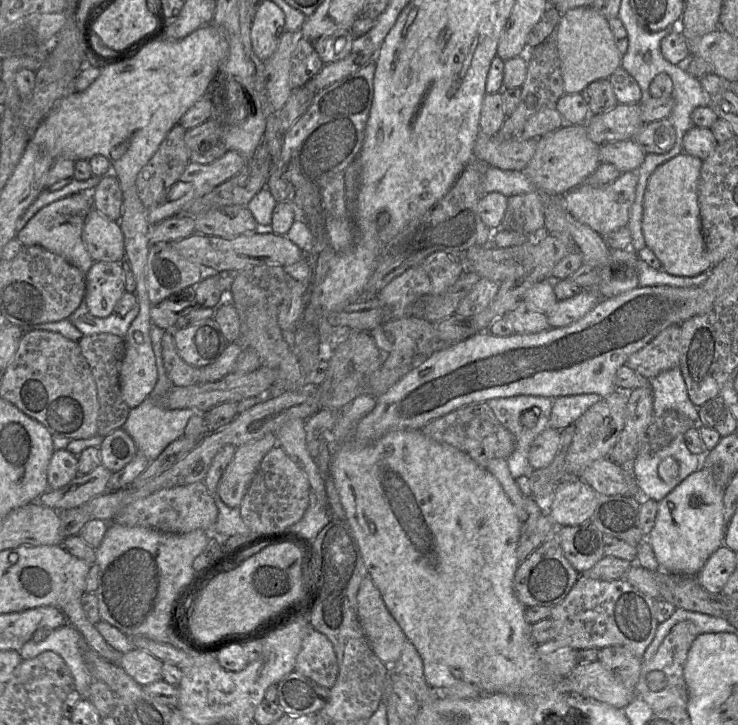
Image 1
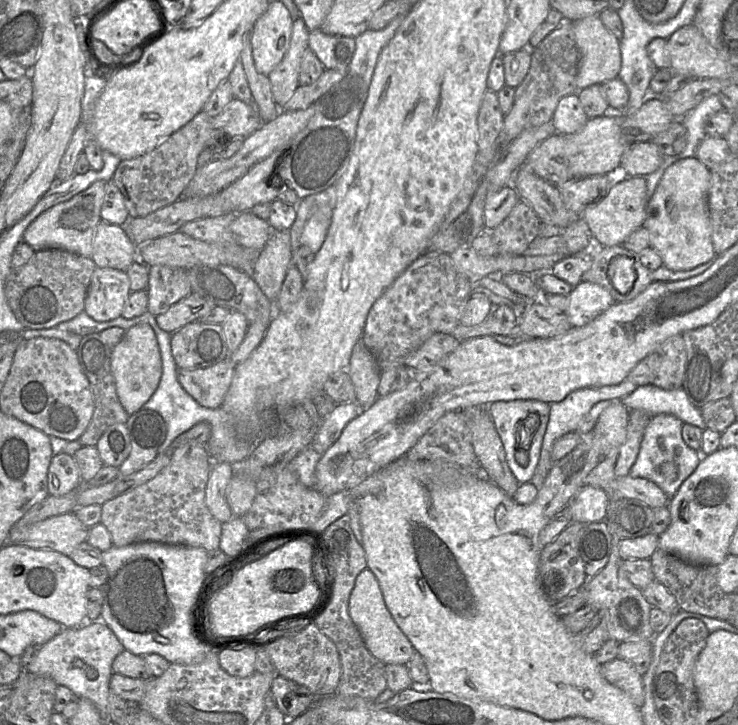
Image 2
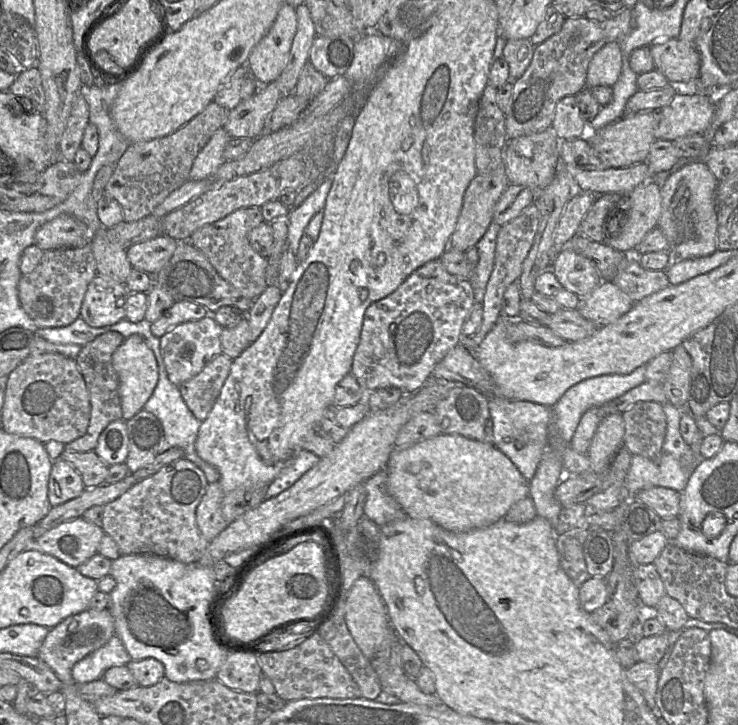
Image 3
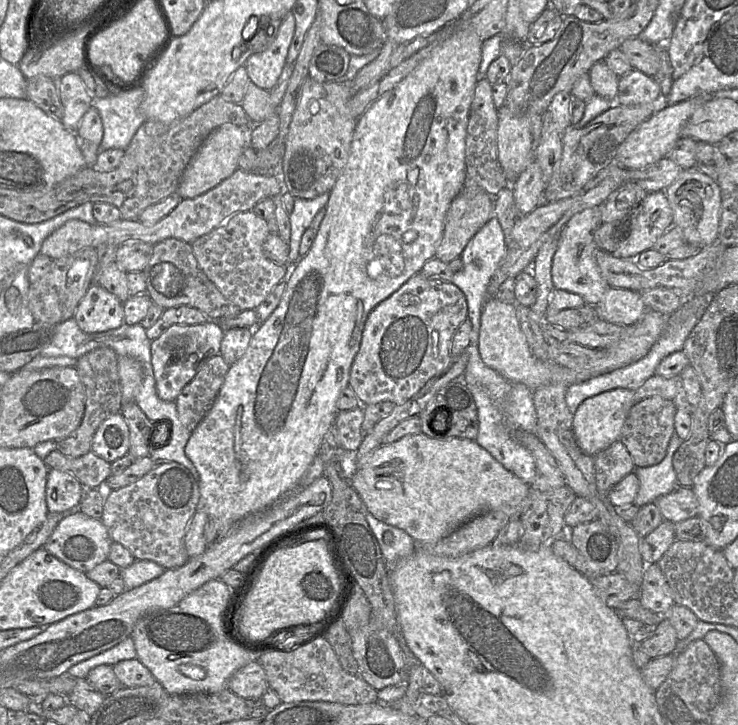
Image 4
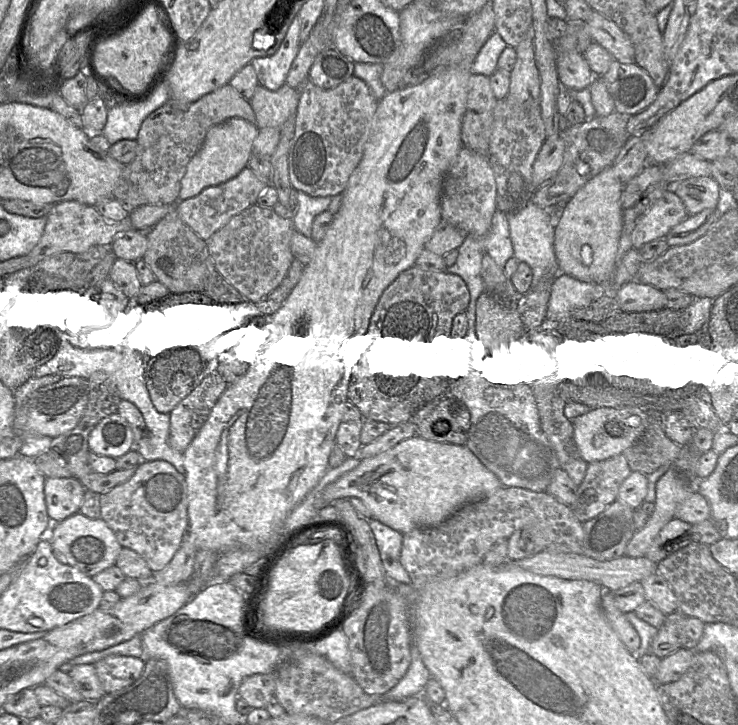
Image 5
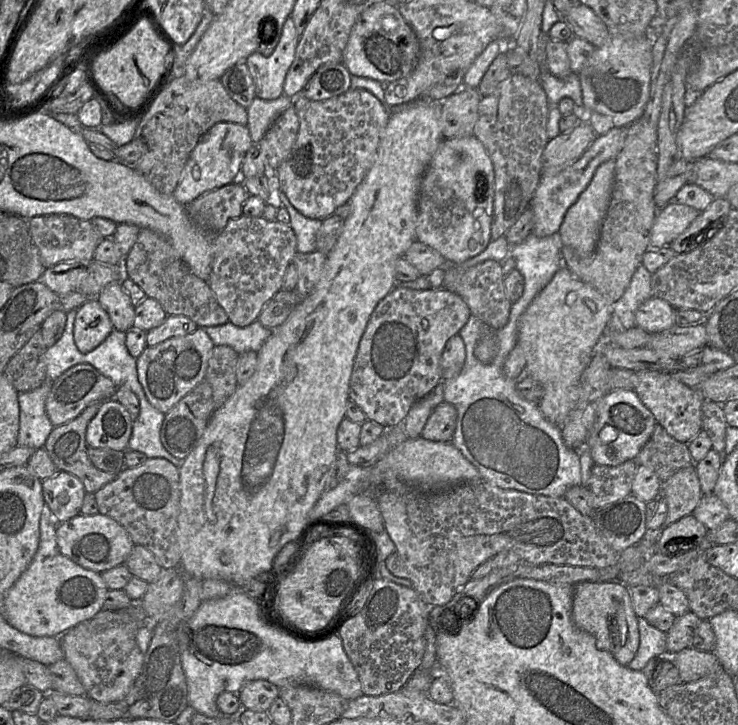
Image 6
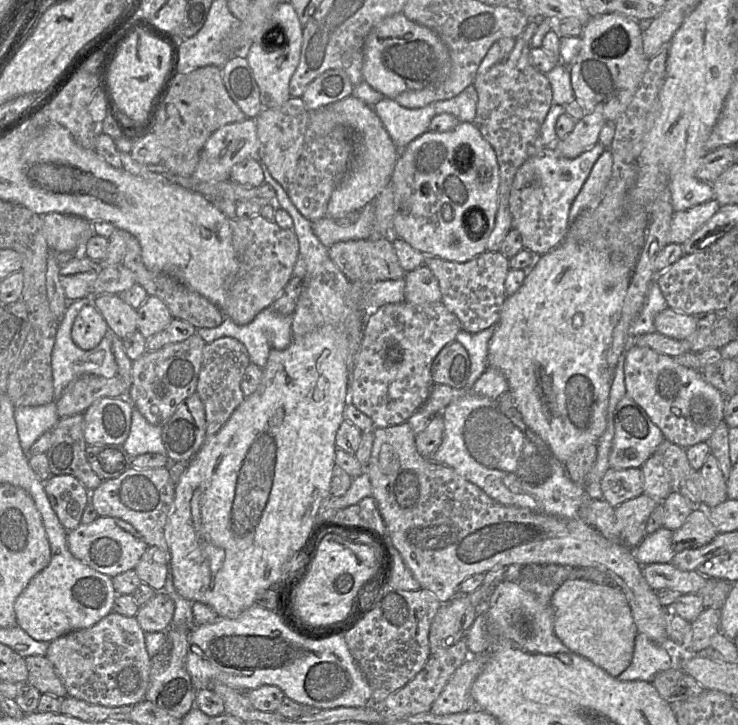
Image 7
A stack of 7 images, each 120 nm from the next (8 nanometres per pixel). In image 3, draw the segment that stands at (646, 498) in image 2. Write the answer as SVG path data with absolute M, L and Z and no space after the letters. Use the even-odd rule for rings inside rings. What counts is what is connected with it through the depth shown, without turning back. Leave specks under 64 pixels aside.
M650 487L635 494L633 500L644 503L662 519L678 517L681 493L666 487Z

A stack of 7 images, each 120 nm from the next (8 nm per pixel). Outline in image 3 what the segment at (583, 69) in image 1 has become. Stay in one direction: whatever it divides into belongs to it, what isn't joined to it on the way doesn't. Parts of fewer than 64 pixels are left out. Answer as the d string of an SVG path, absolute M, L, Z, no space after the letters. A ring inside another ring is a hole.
M610 42L604 45L591 59L586 78L589 88L609 86L617 82L622 70L622 52L620 43Z

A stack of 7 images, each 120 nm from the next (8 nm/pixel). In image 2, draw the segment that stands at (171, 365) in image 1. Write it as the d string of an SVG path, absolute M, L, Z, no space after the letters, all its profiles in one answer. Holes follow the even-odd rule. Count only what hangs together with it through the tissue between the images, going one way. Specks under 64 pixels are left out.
M228 357L206 368L181 369L177 367L177 377L182 388L198 404L205 408L218 409L221 408L231 385L235 366Z

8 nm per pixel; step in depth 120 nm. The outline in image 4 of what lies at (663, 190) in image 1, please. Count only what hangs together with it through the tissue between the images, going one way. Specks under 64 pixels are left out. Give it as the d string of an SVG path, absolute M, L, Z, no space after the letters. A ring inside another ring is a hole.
M696 168L683 169L679 177L664 190L673 213L673 225L680 227L688 243L703 248L718 241L722 192L717 182Z

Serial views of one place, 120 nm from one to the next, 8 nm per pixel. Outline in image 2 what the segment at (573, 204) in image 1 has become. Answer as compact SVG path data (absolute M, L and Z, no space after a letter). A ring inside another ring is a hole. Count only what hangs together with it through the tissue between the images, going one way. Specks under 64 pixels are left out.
M643 176L618 177L610 185L607 193L597 201L589 204L580 214L589 226L594 245L622 245L627 237L643 226L647 217L647 186Z

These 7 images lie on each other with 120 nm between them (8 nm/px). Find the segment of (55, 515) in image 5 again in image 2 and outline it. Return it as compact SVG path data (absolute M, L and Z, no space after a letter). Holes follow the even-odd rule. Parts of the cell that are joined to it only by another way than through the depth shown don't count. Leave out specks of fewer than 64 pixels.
M64 452L52 456L47 476L48 494L59 497L76 491L80 472L73 458Z

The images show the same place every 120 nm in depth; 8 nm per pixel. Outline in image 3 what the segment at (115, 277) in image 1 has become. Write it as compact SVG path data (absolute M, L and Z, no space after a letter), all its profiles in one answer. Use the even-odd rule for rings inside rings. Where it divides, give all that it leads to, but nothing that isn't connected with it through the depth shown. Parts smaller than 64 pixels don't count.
M96 274L86 290L80 317L92 327L113 325L126 318L126 284Z

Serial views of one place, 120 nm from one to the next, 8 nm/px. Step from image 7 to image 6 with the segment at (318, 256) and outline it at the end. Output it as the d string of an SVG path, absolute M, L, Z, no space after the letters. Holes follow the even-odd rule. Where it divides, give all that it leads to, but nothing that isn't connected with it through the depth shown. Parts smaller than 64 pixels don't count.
M280 189L279 197L282 205L288 210L290 215L289 225L297 238L297 251L300 253L312 253L316 251L316 234L321 228L323 220L311 219L302 215L294 208L285 193Z

